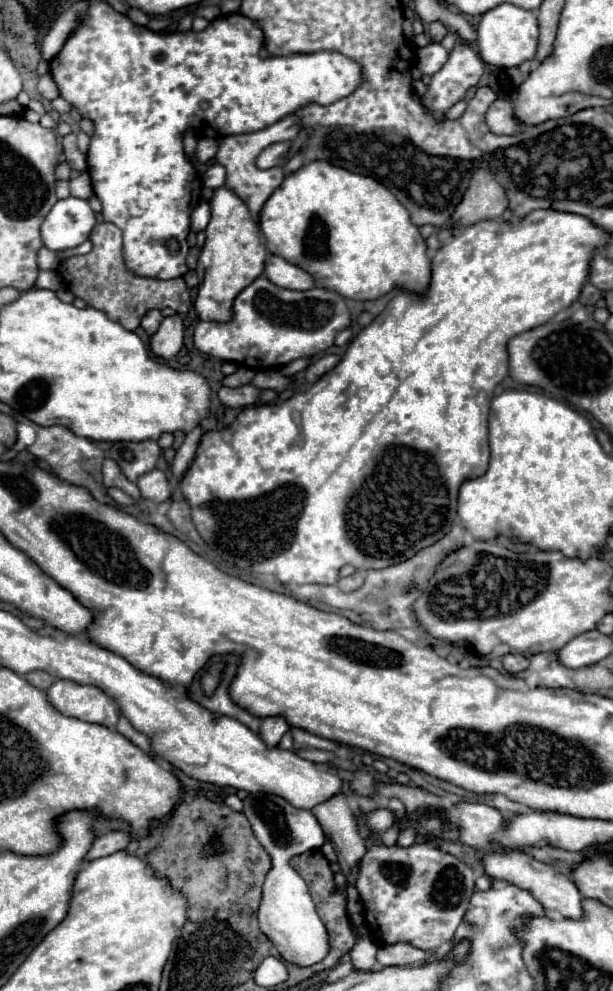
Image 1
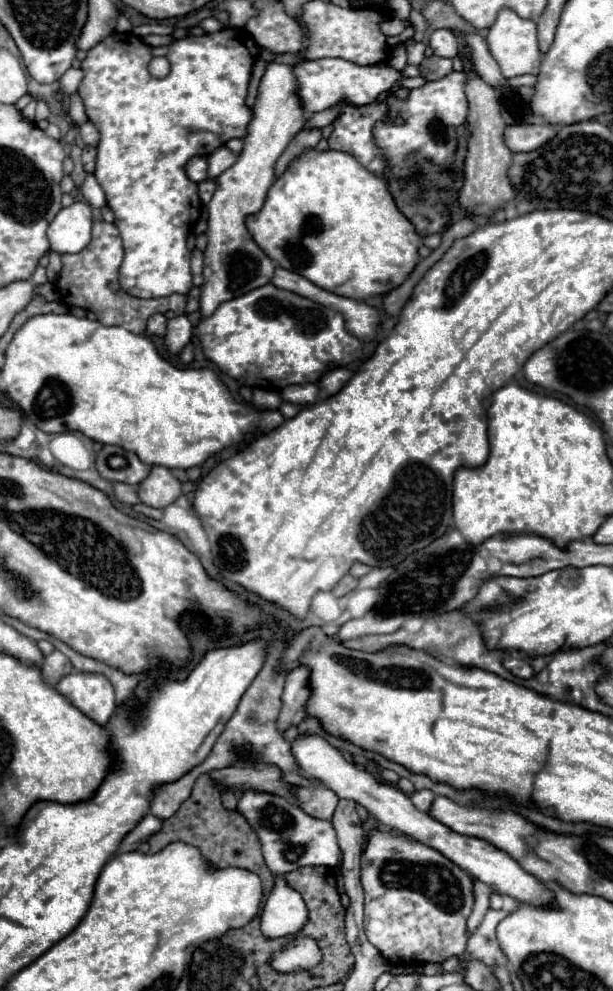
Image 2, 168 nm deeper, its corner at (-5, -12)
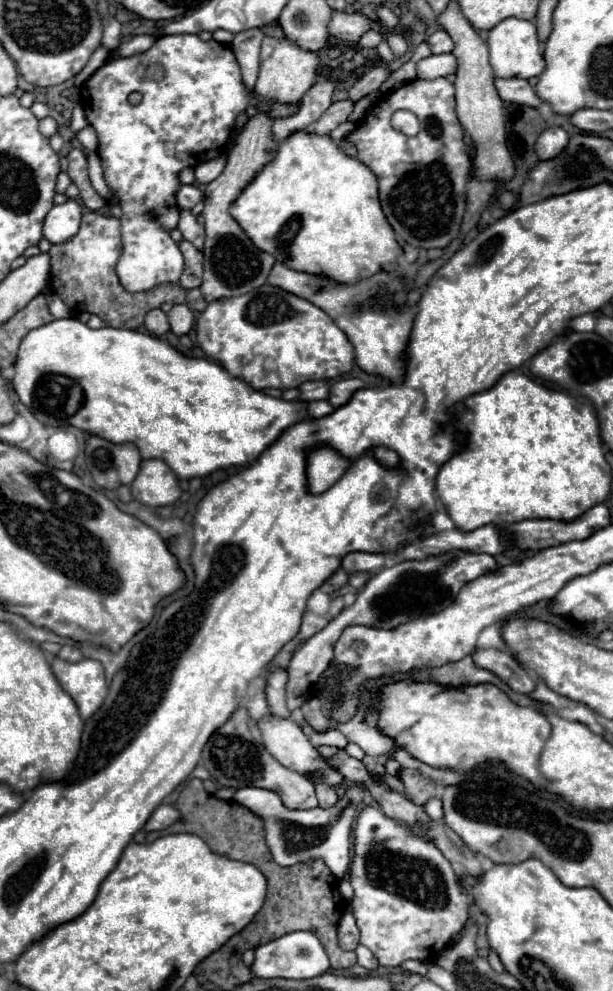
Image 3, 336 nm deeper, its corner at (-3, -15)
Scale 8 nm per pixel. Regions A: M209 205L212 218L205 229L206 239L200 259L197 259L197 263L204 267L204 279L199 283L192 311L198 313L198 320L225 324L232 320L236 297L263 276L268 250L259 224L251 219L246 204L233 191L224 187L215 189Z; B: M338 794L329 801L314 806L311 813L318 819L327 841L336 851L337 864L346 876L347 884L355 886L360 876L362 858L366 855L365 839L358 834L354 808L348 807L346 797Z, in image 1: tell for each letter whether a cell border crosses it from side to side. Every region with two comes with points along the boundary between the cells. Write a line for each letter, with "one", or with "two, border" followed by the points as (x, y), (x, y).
A: one
B: one

